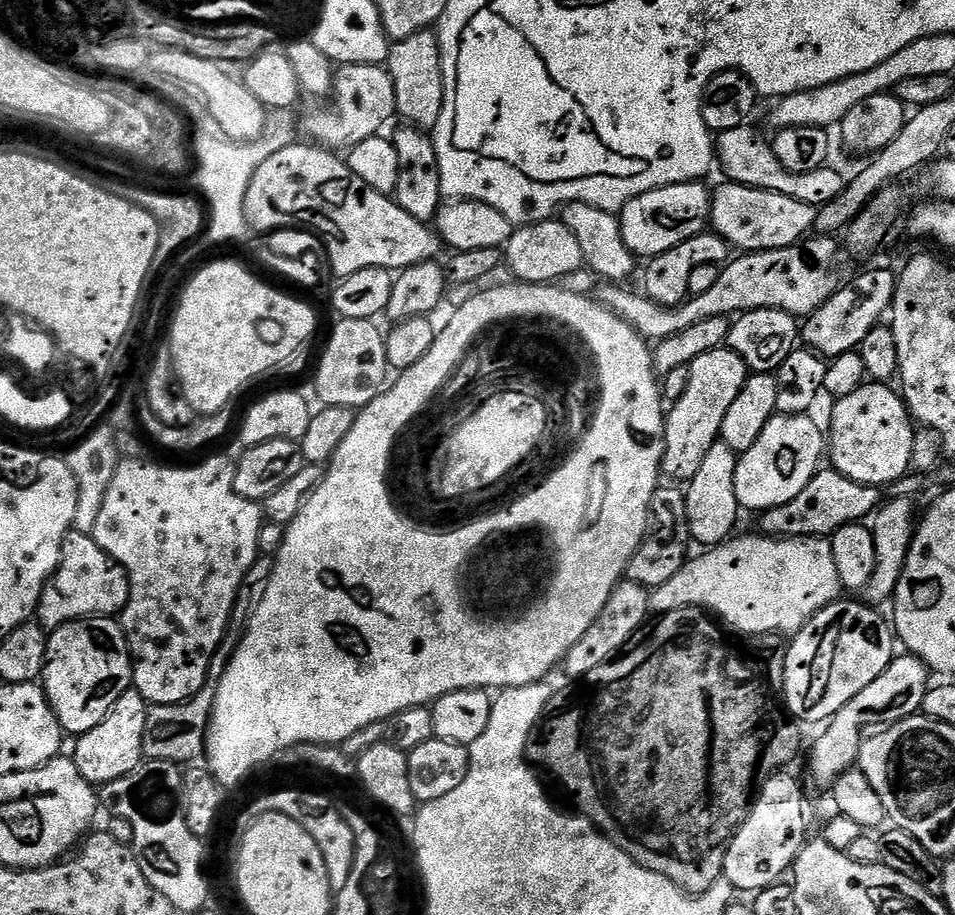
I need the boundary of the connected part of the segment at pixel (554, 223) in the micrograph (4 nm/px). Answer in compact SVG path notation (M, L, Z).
M553 218L537 224L522 224L513 231L512 237L502 249L506 268L513 272L517 281L526 284L550 284L563 281L563 276L582 268L582 246L578 246L578 238L570 234L563 219Z

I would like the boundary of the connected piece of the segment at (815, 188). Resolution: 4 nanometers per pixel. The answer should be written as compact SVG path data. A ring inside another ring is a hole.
M753 126L735 128L719 133L714 140L714 156L718 161L718 168L725 172L727 179L734 184L745 184L751 188L770 190L778 194L786 194L786 198L794 198L798 202L806 202L815 206L829 204L842 194L846 183L843 176L833 166L825 166L818 170L810 170L806 174L794 174L778 162L774 154L769 137L763 136Z

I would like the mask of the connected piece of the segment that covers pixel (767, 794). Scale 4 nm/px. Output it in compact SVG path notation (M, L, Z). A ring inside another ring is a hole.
M781 770L759 785L758 795L748 817L736 832L736 837L728 843L723 879L730 881L737 893L759 894L766 888L779 885L780 879L787 872L789 875L798 854L809 839L804 792L800 789L799 782L786 773L787 771Z

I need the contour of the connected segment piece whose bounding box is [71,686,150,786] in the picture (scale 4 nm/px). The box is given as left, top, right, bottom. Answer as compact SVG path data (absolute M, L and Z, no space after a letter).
M135 686L127 688L110 706L106 718L94 726L86 734L82 734L76 741L76 752L71 759L78 766L78 774L86 778L86 782L93 786L103 786L114 782L118 778L126 778L145 759L144 735L146 734L146 718L150 705L142 698L142 694Z

